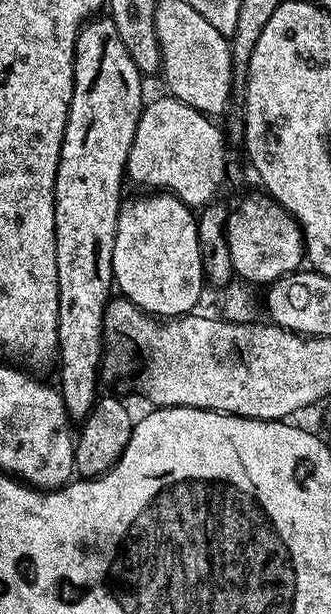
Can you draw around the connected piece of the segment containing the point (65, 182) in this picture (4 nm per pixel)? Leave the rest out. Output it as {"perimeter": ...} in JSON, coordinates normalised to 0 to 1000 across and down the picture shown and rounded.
{"perimeter":[[[326,31],[308,34],[275,33],[251,39],[230,64],[224,78],[224,147],[211,163],[211,186],[199,195],[199,212],[193,226],[181,239],[181,265],[169,279],[169,305],[163,306],[163,355],[169,357],[169,448],[175,450],[175,492],[181,507],[175,508],[175,565],[169,583],[175,581],[175,621],[181,638],[193,650],[193,663],[205,669],[215,687],[242,689],[257,679],[275,678],[290,666],[290,655],[299,651],[296,614],[302,621],[302,596],[314,588],[314,524],[320,520],[320,498],[338,484],[338,472],[347,469],[344,443],[338,441],[338,415],[344,414],[344,397],[350,396],[350,363],[356,362],[356,342],[369,337],[375,316],[369,316],[369,287],[378,290],[387,282],[387,264],[393,259],[393,243],[405,238],[405,221],[417,195],[429,192],[435,163],[429,164],[429,132],[432,121],[417,117],[411,103],[399,103],[399,90],[375,77],[369,65],[356,62],[350,44]]]}

